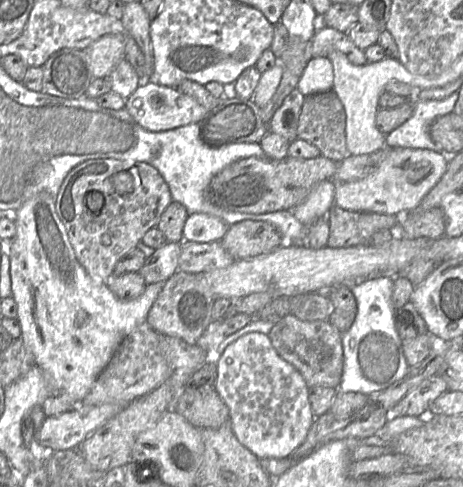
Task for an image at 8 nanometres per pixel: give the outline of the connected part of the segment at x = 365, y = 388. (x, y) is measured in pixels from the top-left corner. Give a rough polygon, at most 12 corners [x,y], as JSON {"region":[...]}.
{"region":[[394,278],[351,286],[339,391],[369,396],[410,366],[394,319]]}

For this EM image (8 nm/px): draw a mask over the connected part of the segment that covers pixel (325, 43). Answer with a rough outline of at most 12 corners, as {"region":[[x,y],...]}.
{"region":[[319,24],[313,57],[338,50],[354,65],[367,63],[347,32]]}

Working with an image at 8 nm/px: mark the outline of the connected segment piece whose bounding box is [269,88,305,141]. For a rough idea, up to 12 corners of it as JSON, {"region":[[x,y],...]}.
{"region":[[295,88],[274,113],[269,131],[296,139],[305,96]]}

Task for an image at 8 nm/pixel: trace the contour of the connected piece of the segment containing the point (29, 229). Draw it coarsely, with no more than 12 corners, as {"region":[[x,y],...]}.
{"region":[[39,193],[15,211],[26,349],[79,405],[163,282],[124,301]]}

